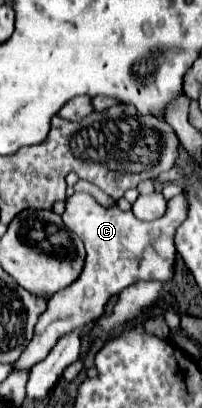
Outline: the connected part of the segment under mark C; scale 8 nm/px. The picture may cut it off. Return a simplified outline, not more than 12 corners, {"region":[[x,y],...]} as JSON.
{"region":[[90,194],[62,220],[84,242],[74,284],[50,298],[16,370],[100,318],[138,280],[168,282],[186,198],[140,222]]}

